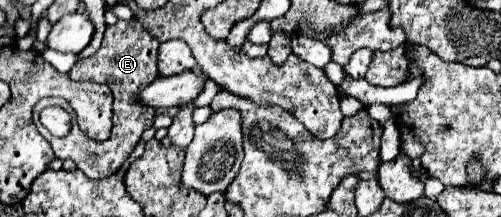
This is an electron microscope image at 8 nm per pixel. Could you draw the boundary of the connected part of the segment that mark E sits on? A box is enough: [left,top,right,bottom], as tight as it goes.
[33,19,159,179]

